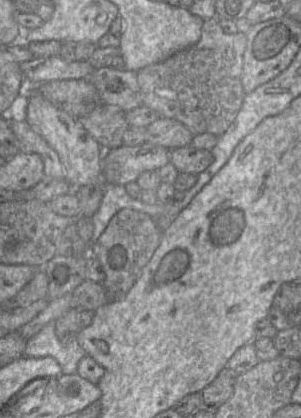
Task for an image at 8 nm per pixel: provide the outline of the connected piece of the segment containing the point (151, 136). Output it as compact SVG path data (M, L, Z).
M159 118L147 127L147 142L170 150L191 146L194 135L181 122L170 118Z

